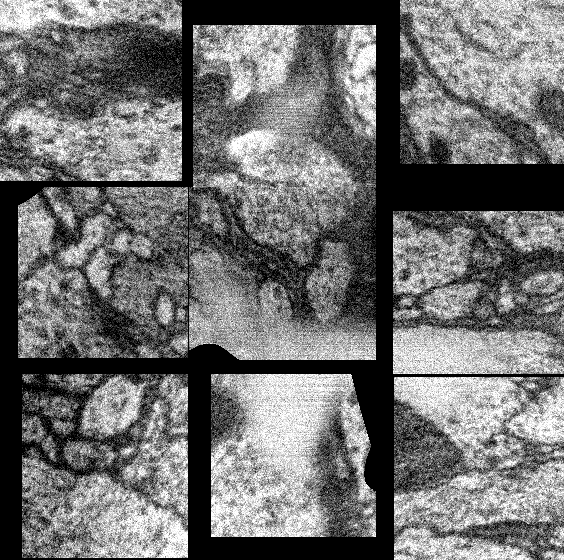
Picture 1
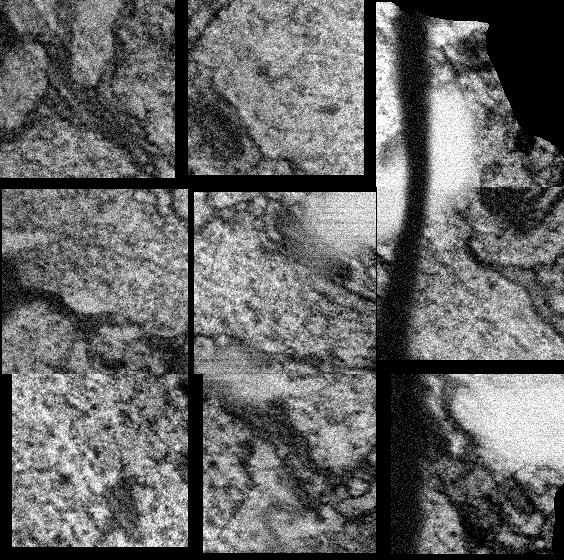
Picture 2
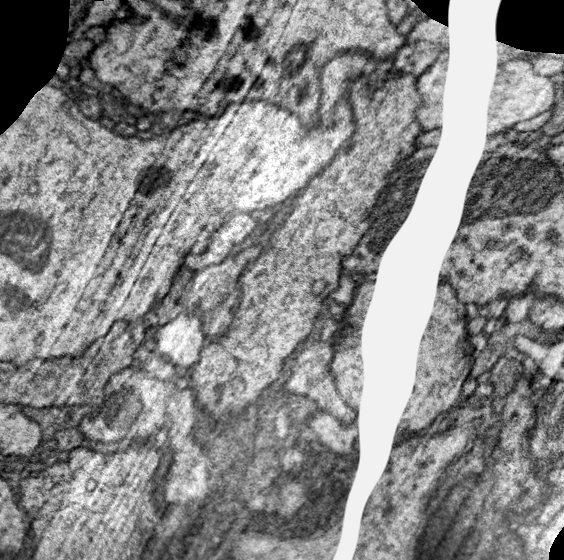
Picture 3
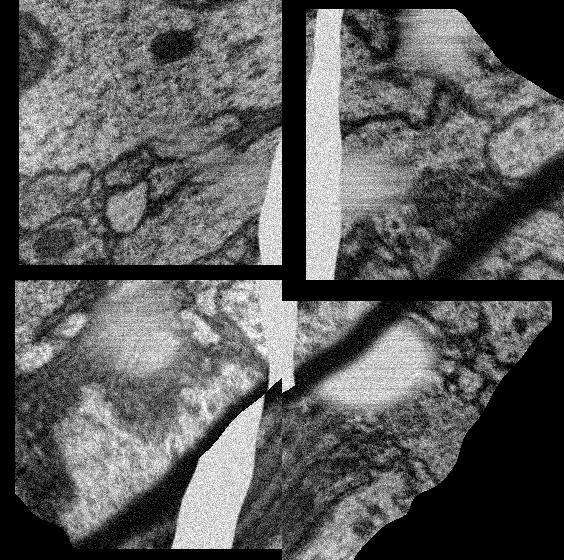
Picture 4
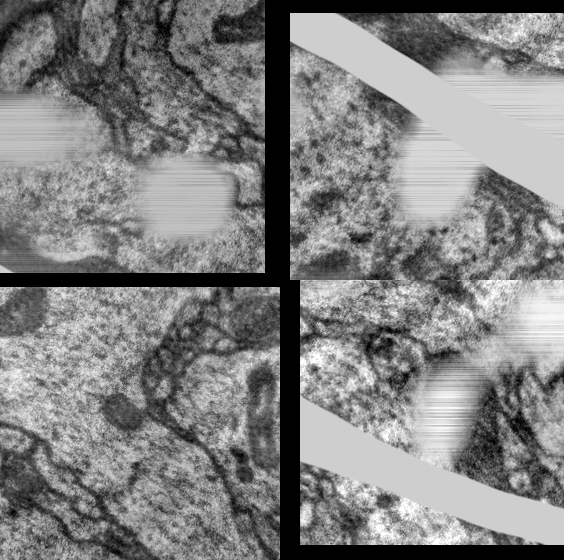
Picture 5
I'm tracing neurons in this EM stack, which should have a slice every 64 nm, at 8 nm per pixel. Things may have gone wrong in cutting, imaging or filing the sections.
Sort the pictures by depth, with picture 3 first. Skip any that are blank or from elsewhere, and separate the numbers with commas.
3, 4, 1, 5, 2

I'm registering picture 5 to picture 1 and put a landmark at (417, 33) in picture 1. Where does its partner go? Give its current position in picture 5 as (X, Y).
(222, 502)

